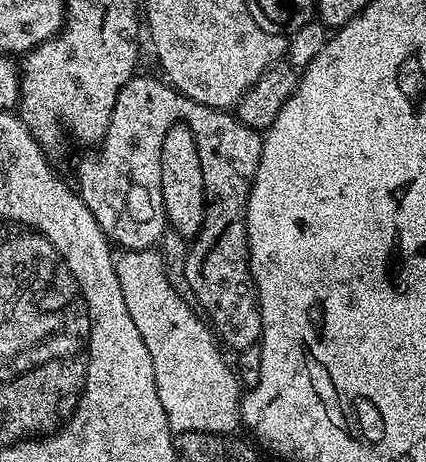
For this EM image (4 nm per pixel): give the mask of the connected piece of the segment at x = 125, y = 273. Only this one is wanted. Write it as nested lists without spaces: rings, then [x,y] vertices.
[[[152,249],[124,251],[116,259],[115,266],[120,290],[124,293],[123,300],[151,356],[152,370],[155,372],[155,388],[158,391],[159,402],[167,414],[169,428],[175,434],[210,431],[214,424],[209,416],[224,414],[225,408],[221,403],[230,404],[233,410],[238,409],[243,395],[239,378],[230,363],[228,366],[219,352],[221,348],[212,329],[188,301],[177,295],[175,288],[167,279],[164,257],[158,251]]]

